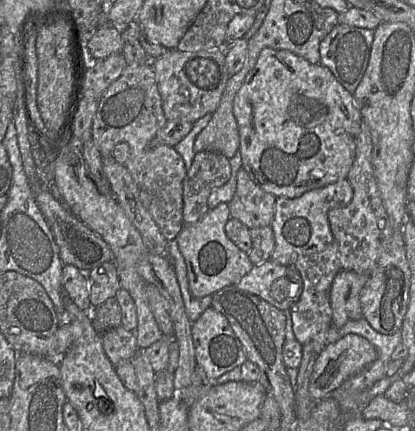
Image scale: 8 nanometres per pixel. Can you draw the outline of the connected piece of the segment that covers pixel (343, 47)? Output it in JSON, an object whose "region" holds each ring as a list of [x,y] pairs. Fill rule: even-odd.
{"region":[[[338,23],[320,42],[321,64],[351,93],[367,68],[374,35],[373,29]]]}

